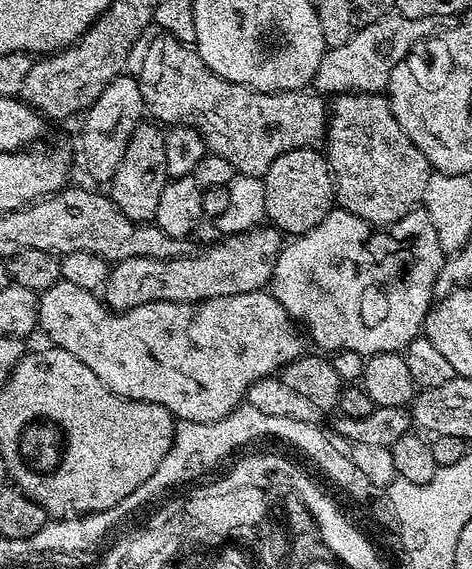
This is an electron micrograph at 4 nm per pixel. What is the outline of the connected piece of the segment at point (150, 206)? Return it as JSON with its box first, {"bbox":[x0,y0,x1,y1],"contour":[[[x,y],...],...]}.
{"bbox":[109,121,169,223],"contour":[[[143,121],[133,129],[129,145],[125,145],[125,157],[117,165],[109,184],[109,197],[134,223],[152,222],[157,213],[157,200],[161,198],[161,189],[169,182],[165,169],[165,131],[158,122]]]}

